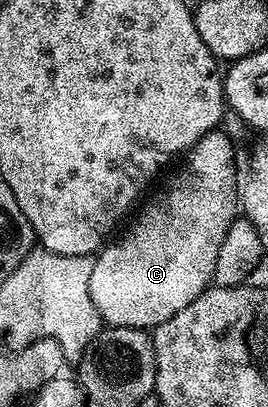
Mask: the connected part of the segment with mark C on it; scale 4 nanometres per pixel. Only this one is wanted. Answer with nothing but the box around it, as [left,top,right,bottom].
[90,129,238,329]

